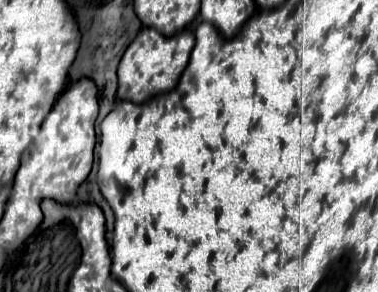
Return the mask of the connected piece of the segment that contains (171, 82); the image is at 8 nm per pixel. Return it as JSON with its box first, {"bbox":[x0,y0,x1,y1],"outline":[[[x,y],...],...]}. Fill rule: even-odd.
{"bbox":[117,28,195,102],"outline":[[[143,28],[135,40],[127,46],[117,76],[119,76],[119,92],[117,96],[121,100],[131,102],[145,102],[145,98],[151,98],[159,92],[169,92],[177,86],[181,72],[185,70],[189,62],[189,54],[193,50],[195,36],[191,28],[183,28],[173,36],[163,36],[161,32],[153,28]]]}

